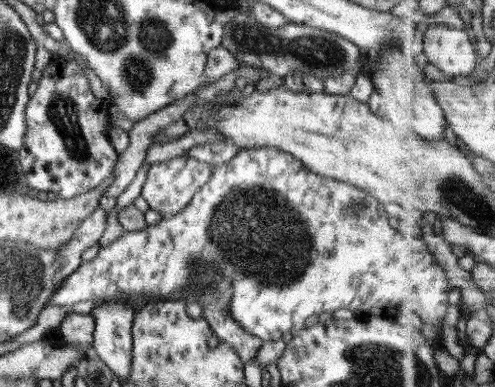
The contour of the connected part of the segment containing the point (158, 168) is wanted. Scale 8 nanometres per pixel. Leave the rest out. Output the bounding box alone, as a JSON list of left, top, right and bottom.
[141,157,212,218]

